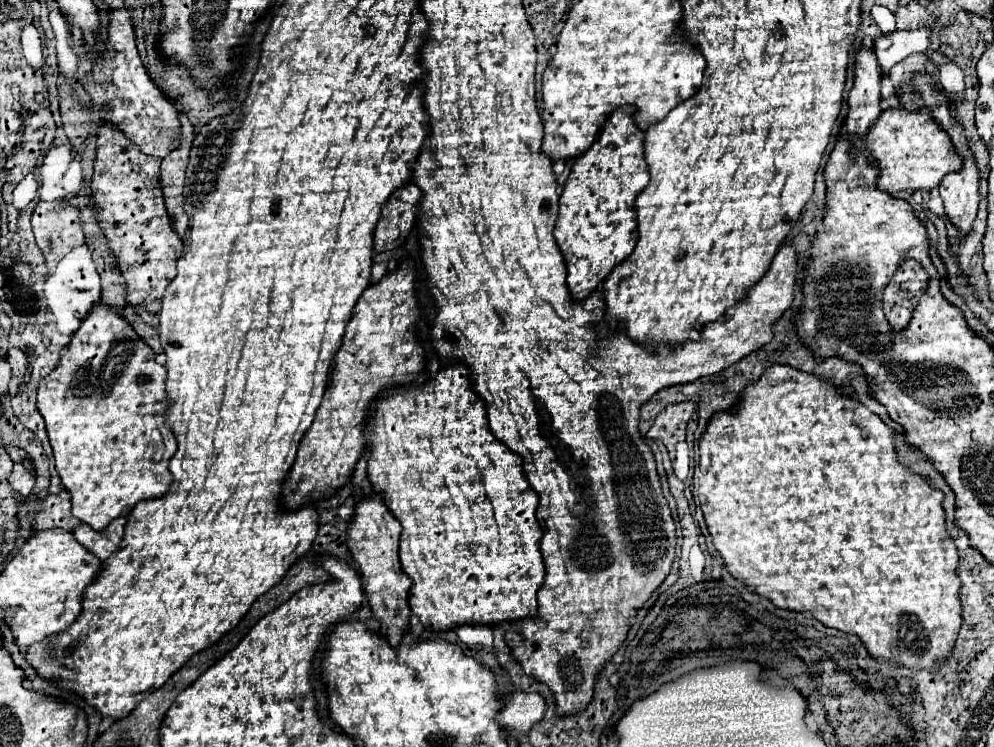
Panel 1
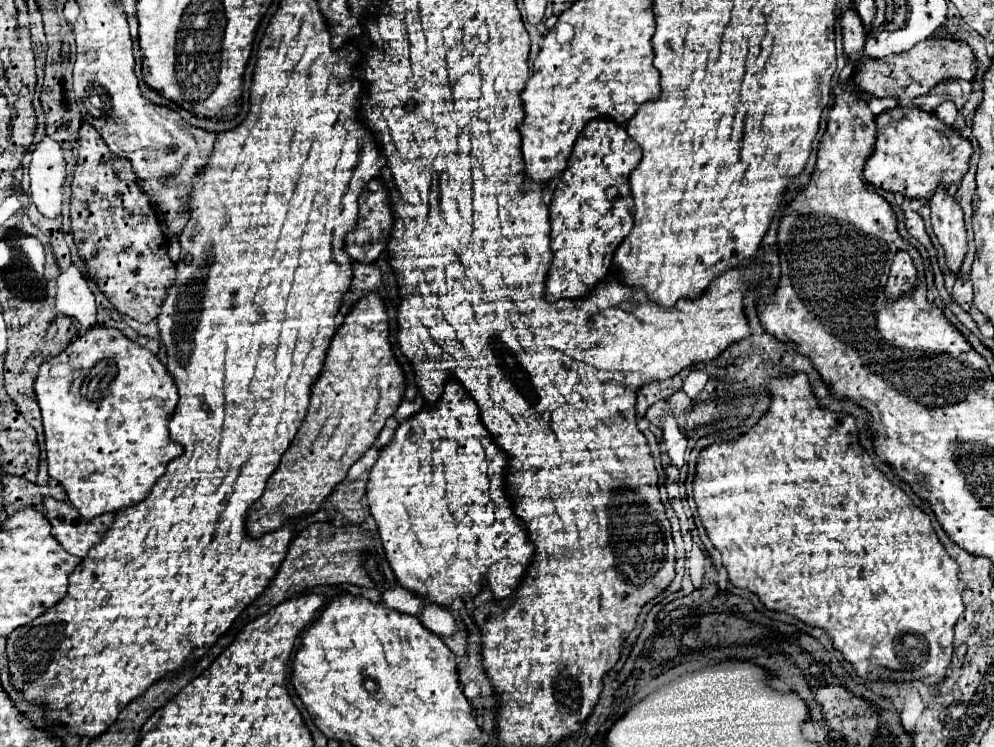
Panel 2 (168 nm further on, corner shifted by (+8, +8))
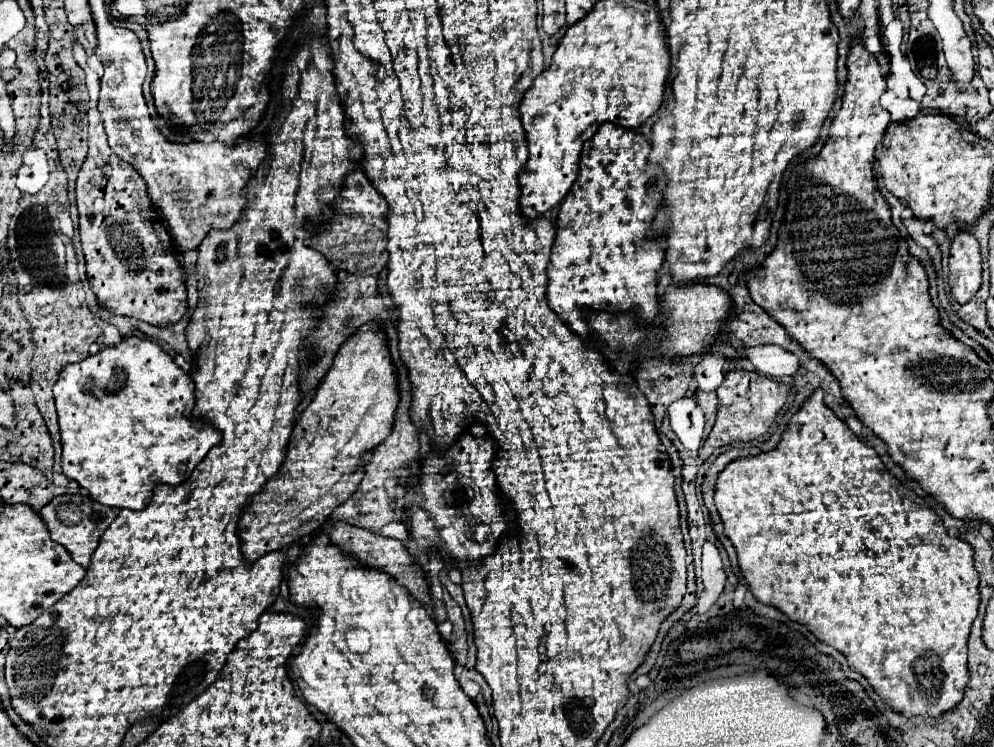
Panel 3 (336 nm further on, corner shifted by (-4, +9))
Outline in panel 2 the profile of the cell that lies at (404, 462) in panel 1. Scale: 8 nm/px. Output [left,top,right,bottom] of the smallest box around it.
[366,380,534,606]

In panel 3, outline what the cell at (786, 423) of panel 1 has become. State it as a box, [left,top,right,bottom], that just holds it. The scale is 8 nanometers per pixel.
[714,389,978,717]

